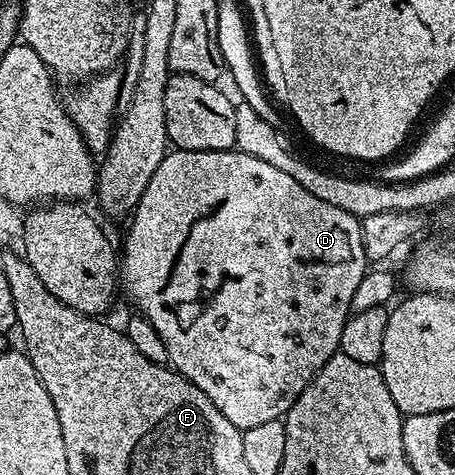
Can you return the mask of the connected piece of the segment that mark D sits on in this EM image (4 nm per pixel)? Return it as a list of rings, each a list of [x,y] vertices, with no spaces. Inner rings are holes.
[[[232,148],[172,149],[163,157],[161,164],[157,164],[157,172],[153,172],[153,180],[149,180],[145,192],[141,192],[141,200],[135,205],[129,221],[131,231],[123,242],[123,250],[121,246],[121,290],[135,301],[134,309],[147,317],[153,328],[157,328],[157,336],[161,336],[161,344],[165,344],[167,362],[193,384],[197,384],[197,388],[201,388],[201,392],[205,392],[213,404],[217,404],[217,412],[221,412],[221,416],[228,418],[241,431],[286,416],[315,373],[338,351],[341,328],[345,328],[352,313],[353,292],[357,292],[357,284],[361,284],[369,272],[361,219],[345,212],[345,208],[317,200],[317,196],[301,188],[301,184],[297,184],[289,172],[281,172],[281,168],[265,164],[258,153]]]

